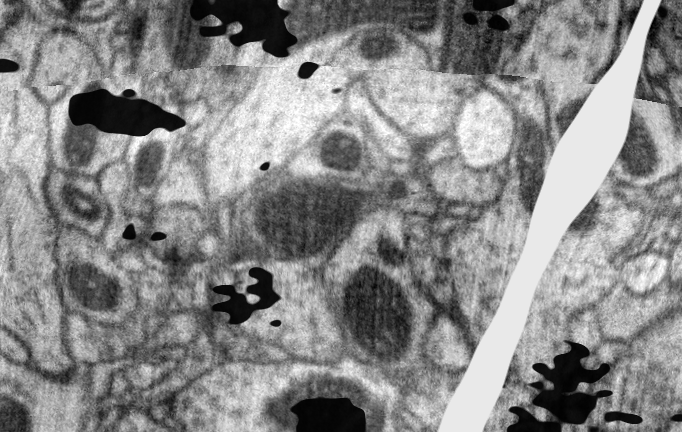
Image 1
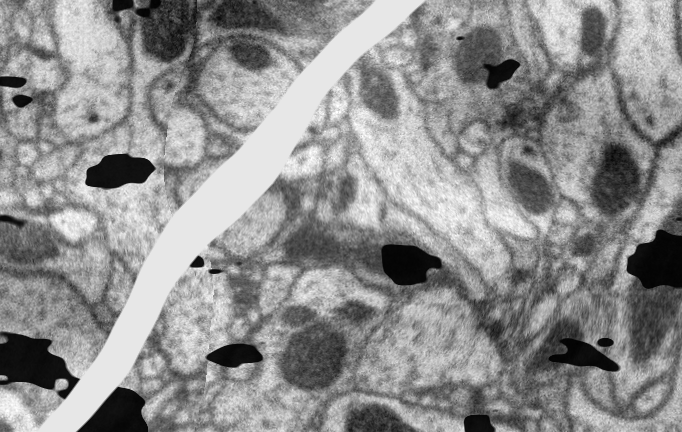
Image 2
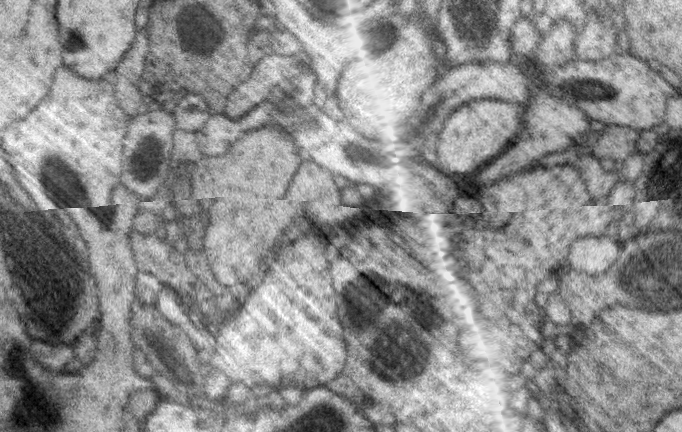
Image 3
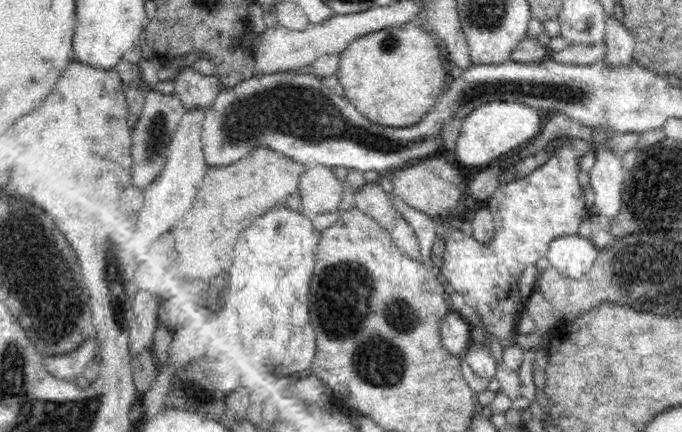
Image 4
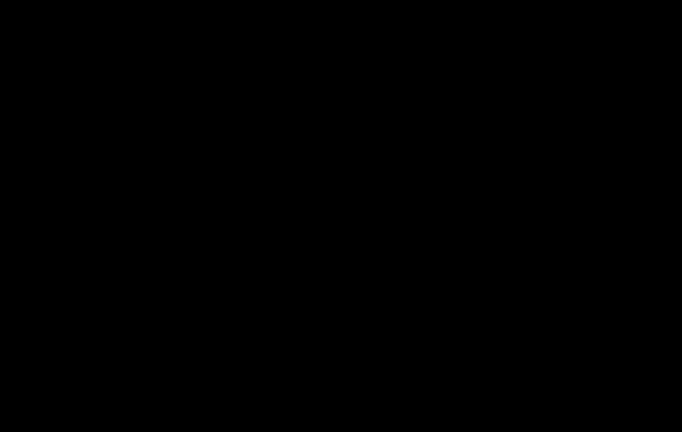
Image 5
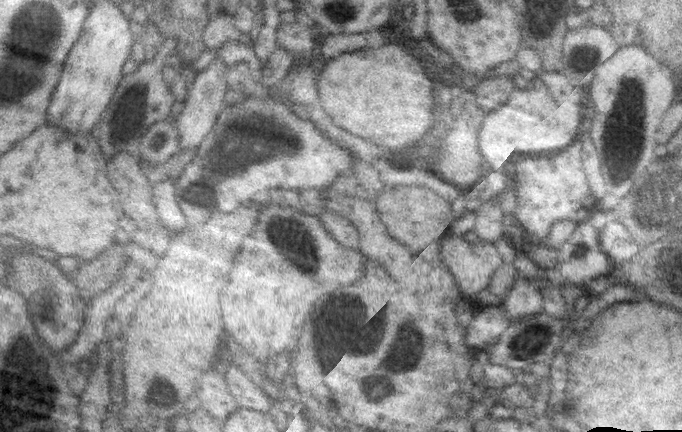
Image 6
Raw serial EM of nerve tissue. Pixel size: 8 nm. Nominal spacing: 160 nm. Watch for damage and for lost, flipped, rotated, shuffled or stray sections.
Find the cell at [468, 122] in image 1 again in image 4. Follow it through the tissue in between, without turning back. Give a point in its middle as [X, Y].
[490, 133]

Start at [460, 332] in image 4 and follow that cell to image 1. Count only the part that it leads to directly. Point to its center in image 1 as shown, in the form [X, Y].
[448, 347]

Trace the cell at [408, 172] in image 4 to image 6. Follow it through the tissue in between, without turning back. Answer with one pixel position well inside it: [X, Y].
[414, 217]

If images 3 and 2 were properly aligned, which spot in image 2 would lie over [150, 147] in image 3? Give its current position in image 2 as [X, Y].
[517, 169]

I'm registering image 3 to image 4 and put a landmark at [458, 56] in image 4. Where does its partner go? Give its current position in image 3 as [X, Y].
[445, 50]

